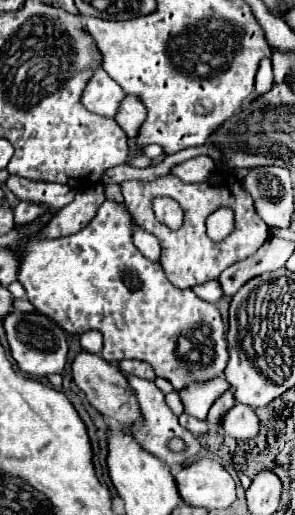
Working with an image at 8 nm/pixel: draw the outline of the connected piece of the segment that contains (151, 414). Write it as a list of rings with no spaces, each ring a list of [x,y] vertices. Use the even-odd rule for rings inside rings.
[[[127,376],[129,378],[129,384],[133,384],[133,390],[137,394],[137,400],[139,400],[139,406],[141,406],[141,412],[145,416],[145,426],[137,426],[137,430],[127,430],[129,434],[137,436],[137,442],[141,442],[141,446],[145,446],[151,454],[155,454],[157,458],[161,458],[165,464],[177,464],[177,466],[183,466],[183,462],[195,458],[195,454],[201,450],[201,444],[197,440],[197,436],[193,436],[189,430],[185,430],[179,422],[177,422],[177,416],[171,412],[171,408],[165,404],[165,394],[155,386],[155,382],[149,382],[149,380],[141,380],[141,378],[133,378],[133,376]],[[171,438],[181,438],[185,442],[185,450],[183,452],[173,452],[169,448],[169,440]]]

